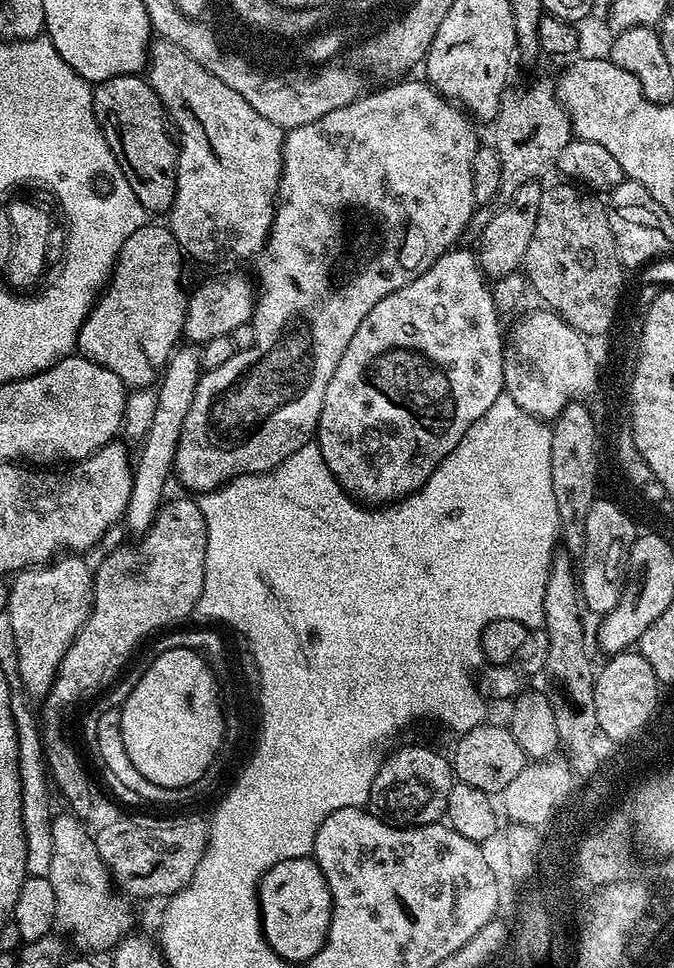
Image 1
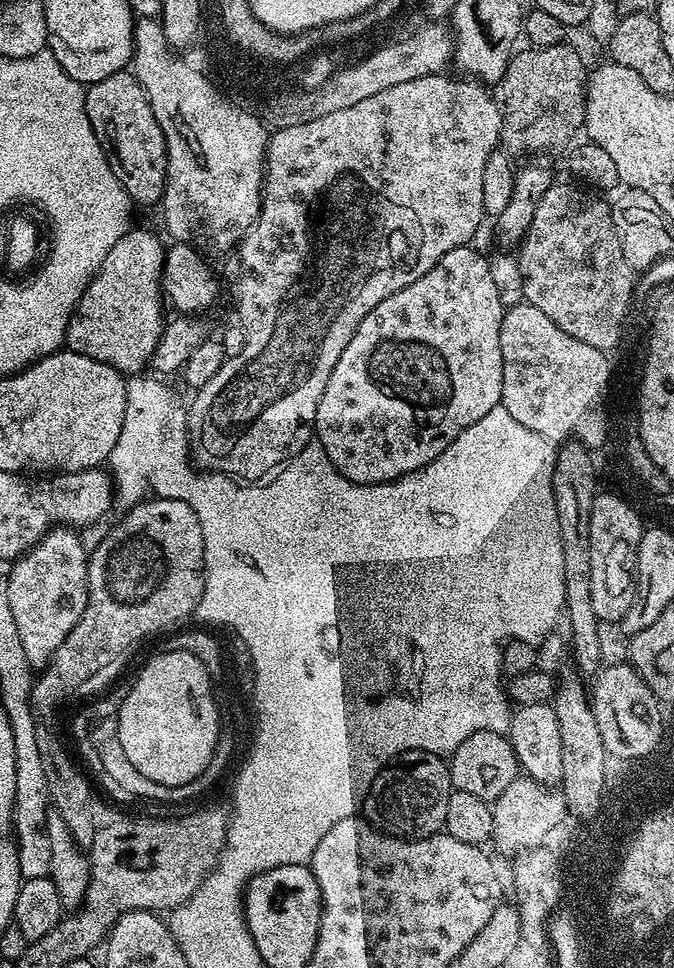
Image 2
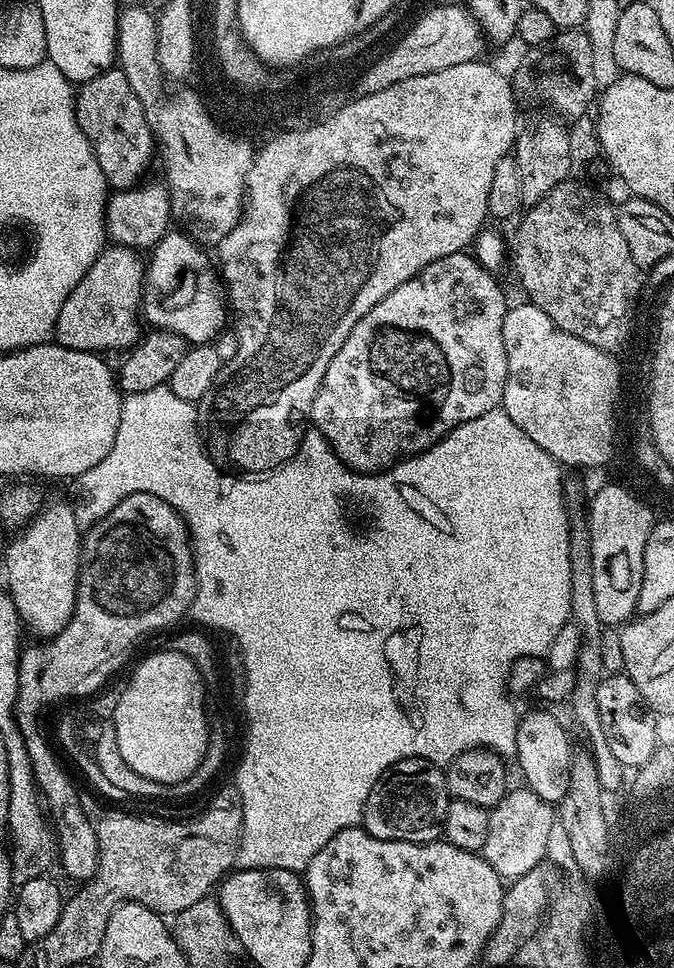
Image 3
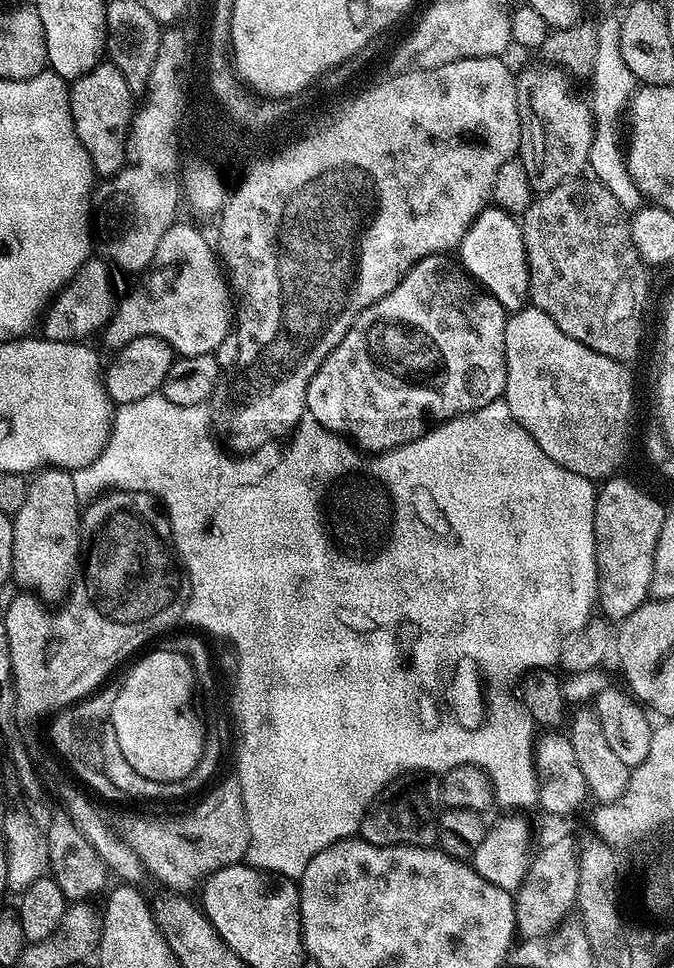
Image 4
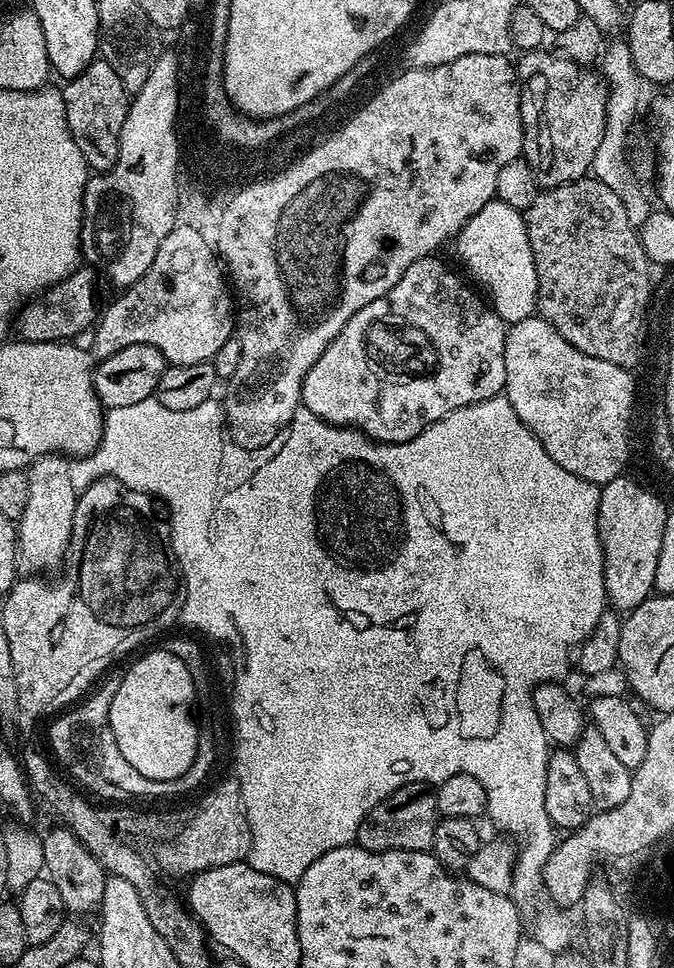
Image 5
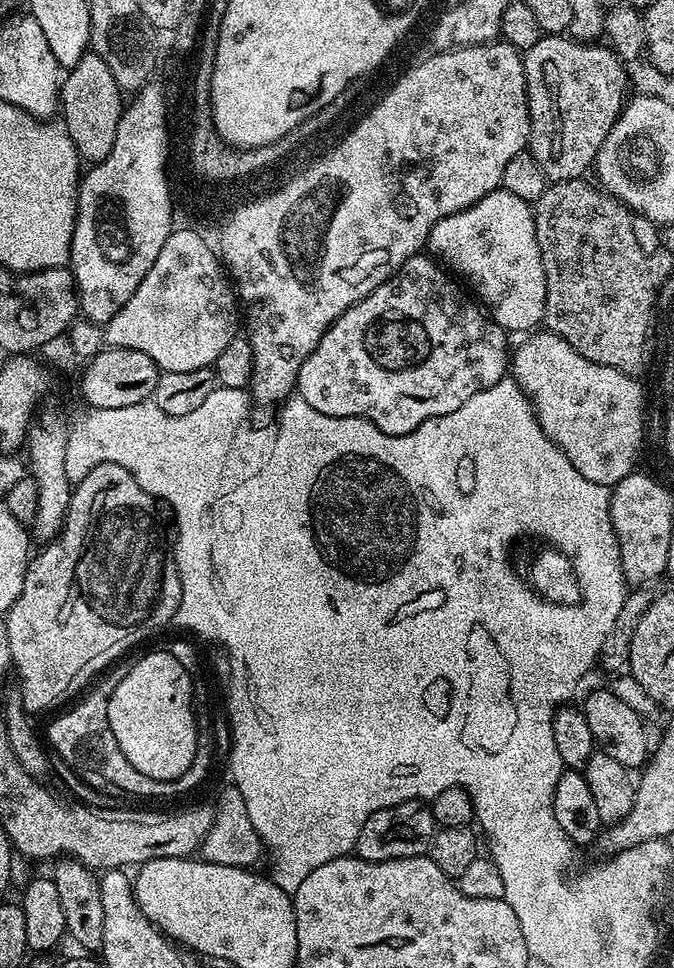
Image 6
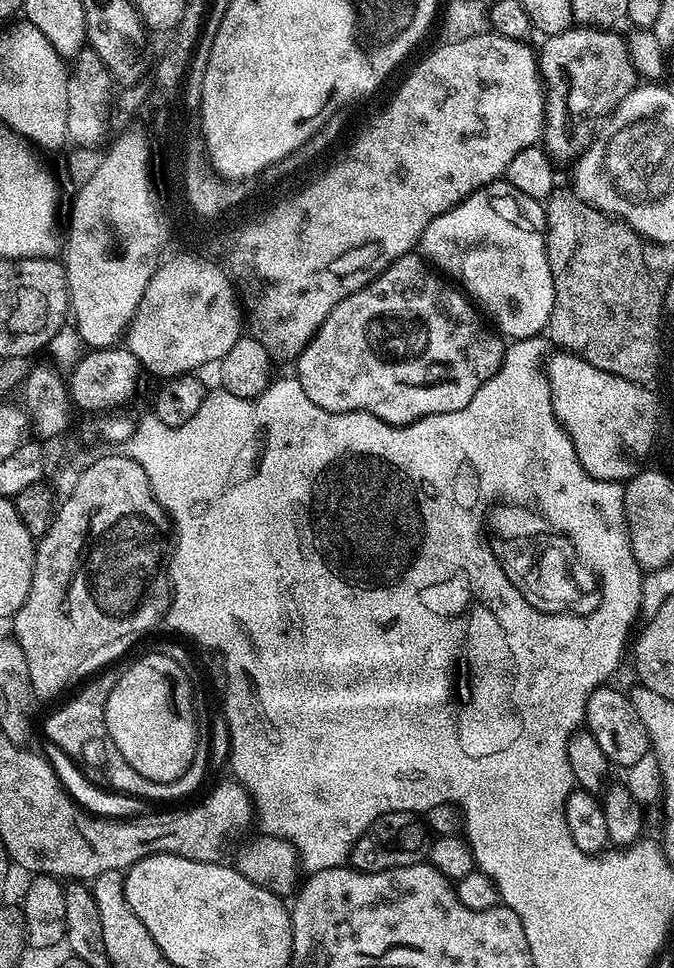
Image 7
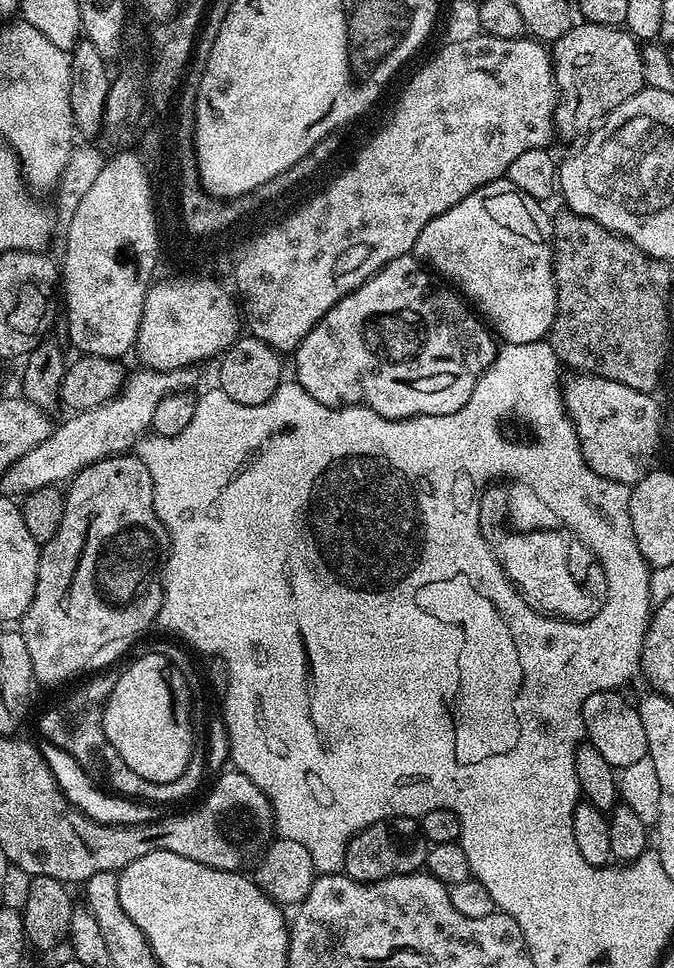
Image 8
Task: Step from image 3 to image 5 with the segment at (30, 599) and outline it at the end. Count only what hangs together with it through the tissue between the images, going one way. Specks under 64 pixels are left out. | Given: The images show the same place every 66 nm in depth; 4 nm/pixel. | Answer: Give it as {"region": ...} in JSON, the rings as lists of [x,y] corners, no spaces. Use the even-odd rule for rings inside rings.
{"region":[[[59,454],[40,456],[27,469],[30,499],[22,518],[16,524],[16,551],[18,564],[28,574],[48,574],[64,560],[73,547],[71,532],[78,493],[70,486],[69,461]]]}

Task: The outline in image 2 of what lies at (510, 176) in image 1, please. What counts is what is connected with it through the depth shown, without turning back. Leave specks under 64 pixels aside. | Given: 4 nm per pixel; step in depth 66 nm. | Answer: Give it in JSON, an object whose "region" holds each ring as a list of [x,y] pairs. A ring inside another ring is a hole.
{"region":[[[570,44],[521,47],[509,60],[499,84],[495,85],[494,95],[504,116],[500,143],[509,153],[528,152],[531,148],[552,152],[562,147],[576,131],[581,131],[585,85],[590,72],[587,67],[584,69],[579,50],[571,48]]]}

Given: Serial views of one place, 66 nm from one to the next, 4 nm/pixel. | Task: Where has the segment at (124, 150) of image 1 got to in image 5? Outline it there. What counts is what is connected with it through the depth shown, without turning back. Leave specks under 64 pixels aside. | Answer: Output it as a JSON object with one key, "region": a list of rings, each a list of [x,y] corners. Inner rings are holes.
{"region":[[[95,59],[78,75],[71,77],[63,85],[66,122],[82,158],[93,173],[109,172],[118,158],[118,146],[122,134],[122,122],[126,122],[130,93],[122,86],[122,78],[114,74],[114,69],[105,60]]]}

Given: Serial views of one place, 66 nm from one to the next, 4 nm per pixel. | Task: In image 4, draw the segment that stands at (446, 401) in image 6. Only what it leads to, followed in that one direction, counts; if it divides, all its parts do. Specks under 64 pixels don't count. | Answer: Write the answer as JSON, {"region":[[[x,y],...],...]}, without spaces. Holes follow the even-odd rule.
{"region":[[[441,254],[422,258],[401,278],[398,286],[394,286],[394,290],[390,290],[390,294],[386,294],[381,300],[374,302],[366,310],[362,310],[362,314],[354,322],[354,326],[350,326],[346,338],[342,338],[342,342],[338,342],[335,350],[322,362],[322,366],[314,374],[310,386],[306,390],[307,415],[313,416],[326,430],[347,438],[364,454],[379,454],[387,452],[390,448],[414,442],[428,431],[430,422],[453,420],[456,416],[464,416],[482,406],[493,404],[495,400],[503,397],[506,386],[505,334],[506,313],[504,307],[498,302],[498,298],[494,298],[487,290],[481,288],[451,255]]]}

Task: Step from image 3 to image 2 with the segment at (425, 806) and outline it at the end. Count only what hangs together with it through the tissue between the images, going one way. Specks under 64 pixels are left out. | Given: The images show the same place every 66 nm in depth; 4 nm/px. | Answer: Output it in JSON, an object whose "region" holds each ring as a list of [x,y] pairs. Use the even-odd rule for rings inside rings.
{"region":[[[410,750],[397,756],[396,759],[388,761],[383,770],[374,778],[362,805],[362,816],[373,828],[377,828],[378,831],[384,832],[388,836],[403,836],[406,840],[421,840],[427,836],[433,836],[436,832],[444,831],[446,809],[453,790],[452,770],[445,757],[426,750]]]}

